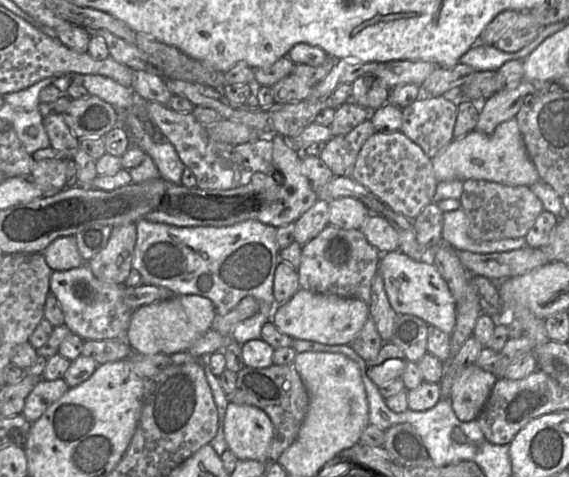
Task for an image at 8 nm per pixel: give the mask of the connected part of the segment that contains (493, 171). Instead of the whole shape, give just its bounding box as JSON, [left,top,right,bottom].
[431,118,541,187]

